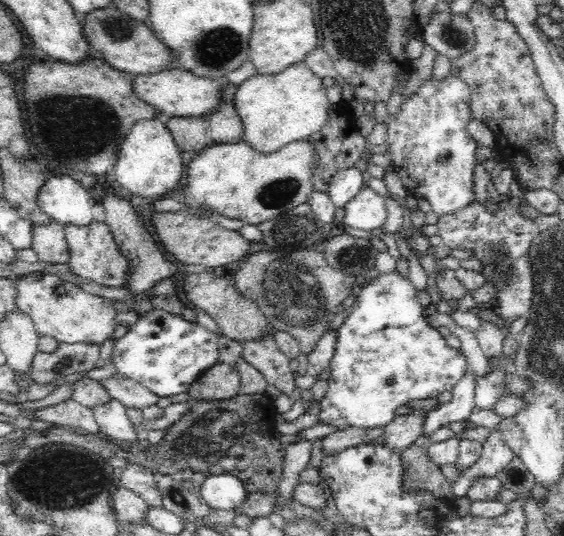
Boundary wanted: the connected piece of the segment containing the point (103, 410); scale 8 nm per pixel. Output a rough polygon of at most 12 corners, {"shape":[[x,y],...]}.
{"shape":[[116,400],[95,406],[93,416],[108,439],[133,444],[137,429]]}

